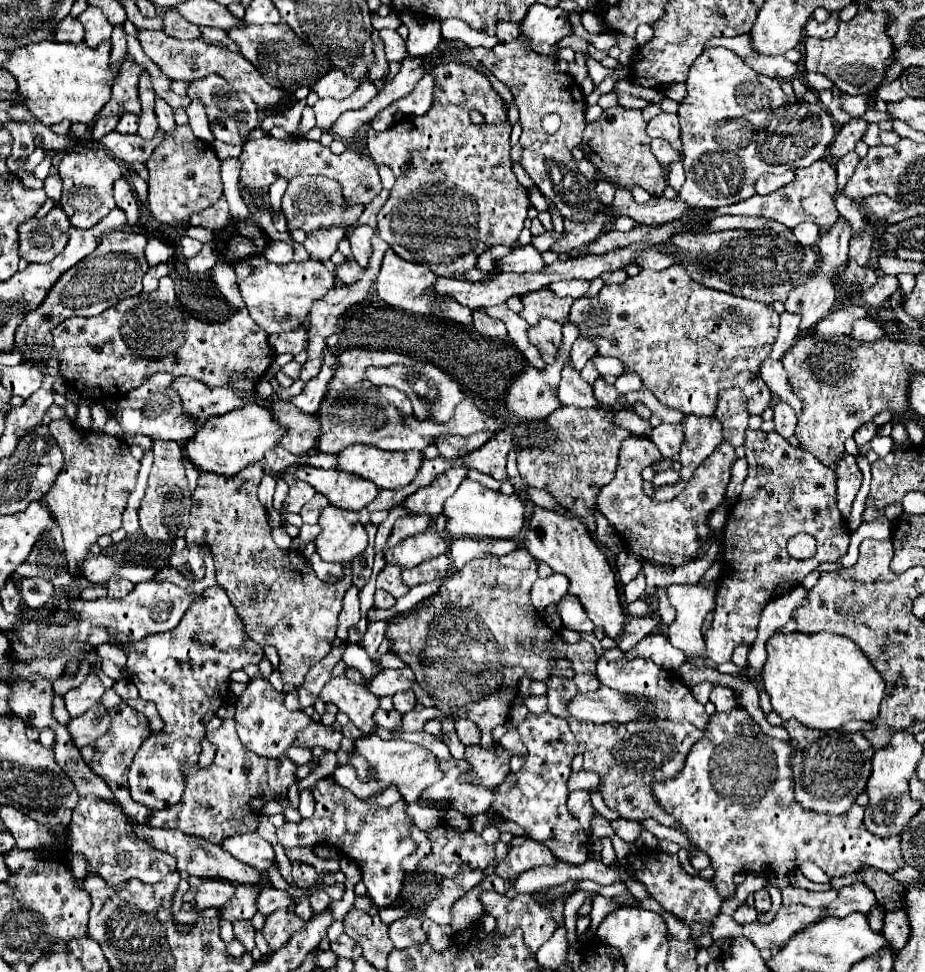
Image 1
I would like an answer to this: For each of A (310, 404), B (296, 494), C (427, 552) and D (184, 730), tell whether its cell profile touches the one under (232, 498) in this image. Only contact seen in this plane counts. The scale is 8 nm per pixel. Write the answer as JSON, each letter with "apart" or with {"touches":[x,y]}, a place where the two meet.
{"A":"apart","B":"apart","C":"apart","D":{"touches":[239,616]}}

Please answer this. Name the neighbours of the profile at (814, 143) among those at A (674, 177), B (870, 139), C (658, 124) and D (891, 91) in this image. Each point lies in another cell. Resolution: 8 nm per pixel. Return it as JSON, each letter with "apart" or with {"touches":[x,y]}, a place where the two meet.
{"A":{"touches":[684,172]},"B":"apart","C":{"touches":[680,132]},"D":"apart"}

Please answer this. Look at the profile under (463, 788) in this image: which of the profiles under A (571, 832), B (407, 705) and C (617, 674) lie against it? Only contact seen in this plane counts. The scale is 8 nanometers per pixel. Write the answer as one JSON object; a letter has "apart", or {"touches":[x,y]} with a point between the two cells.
{"A":{"touches":[493,798]},"B":"apart","C":"apart"}

